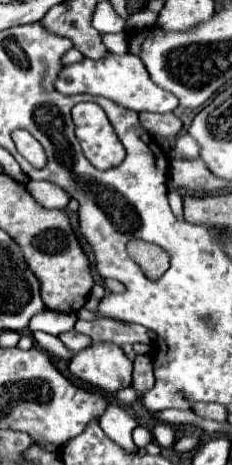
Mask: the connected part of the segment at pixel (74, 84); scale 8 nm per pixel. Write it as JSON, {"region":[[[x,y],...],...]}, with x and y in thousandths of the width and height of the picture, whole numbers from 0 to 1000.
{"region":[[[470,112],[453,125],[427,129],[349,129],[332,138],[297,138],[254,155],[254,168],[237,176],[237,194],[280,202],[280,206],[323,206],[323,202],[392,202],[392,206],[444,206],[504,228],[573,237],[573,241],[746,241],[763,232],[763,211],[728,202],[720,194],[685,189],[651,168],[642,155],[625,151],[616,133],[599,120],[573,116],[487,116]]]}

